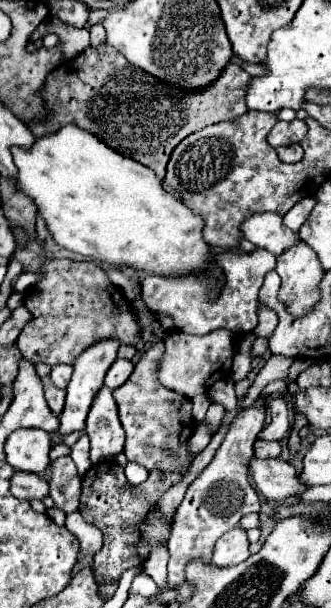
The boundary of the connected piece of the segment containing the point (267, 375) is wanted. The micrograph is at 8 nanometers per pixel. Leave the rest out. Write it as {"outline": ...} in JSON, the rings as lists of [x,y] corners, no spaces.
{"outline":[[[271,355],[265,365],[259,369],[253,385],[247,389],[247,395],[241,401],[241,409],[247,409],[247,405],[253,405],[253,401],[261,395],[261,391],[265,389],[265,385],[269,385],[275,379],[285,379],[287,371],[289,371],[291,361],[281,357],[281,355]]]}

